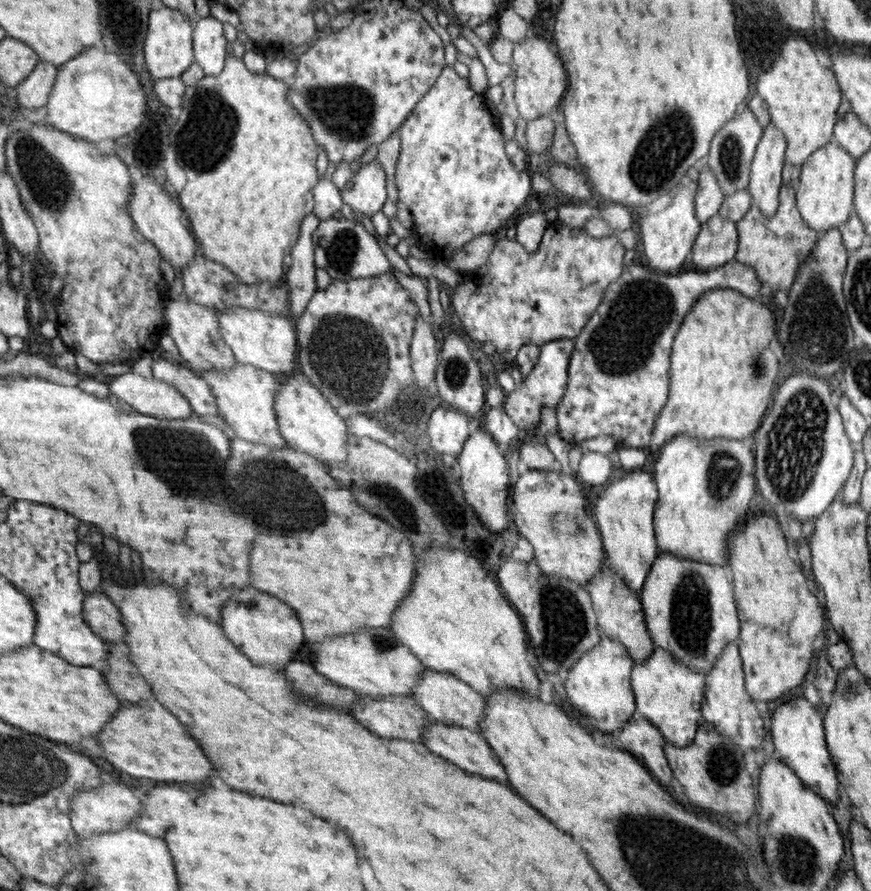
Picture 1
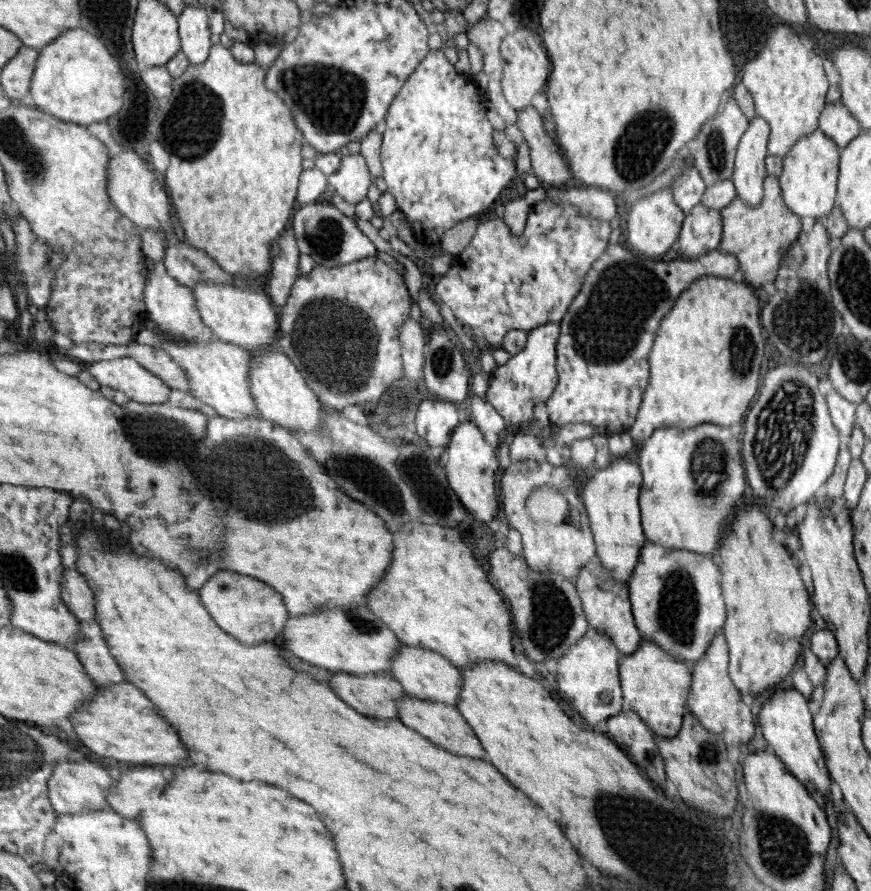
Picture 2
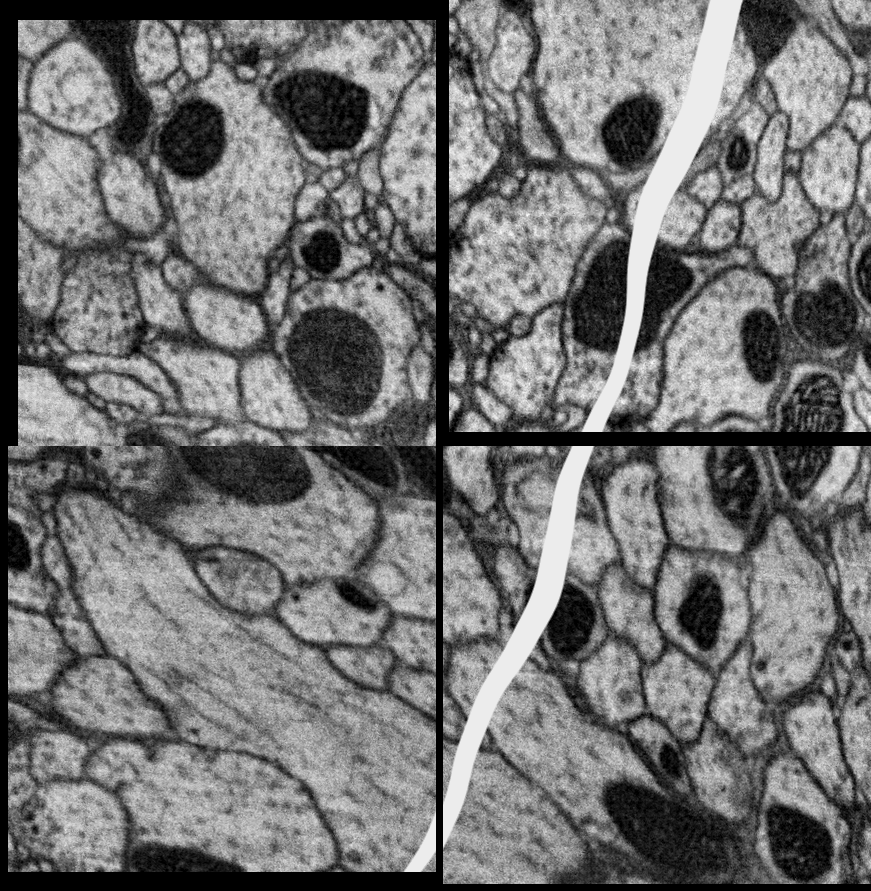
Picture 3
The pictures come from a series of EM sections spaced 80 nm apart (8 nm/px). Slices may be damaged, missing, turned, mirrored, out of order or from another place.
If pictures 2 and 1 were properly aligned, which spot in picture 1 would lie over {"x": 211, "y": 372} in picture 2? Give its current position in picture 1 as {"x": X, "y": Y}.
{"x": 222, "y": 387}

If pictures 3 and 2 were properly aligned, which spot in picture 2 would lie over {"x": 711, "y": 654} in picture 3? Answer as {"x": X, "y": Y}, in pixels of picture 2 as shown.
{"x": 685, "y": 655}

